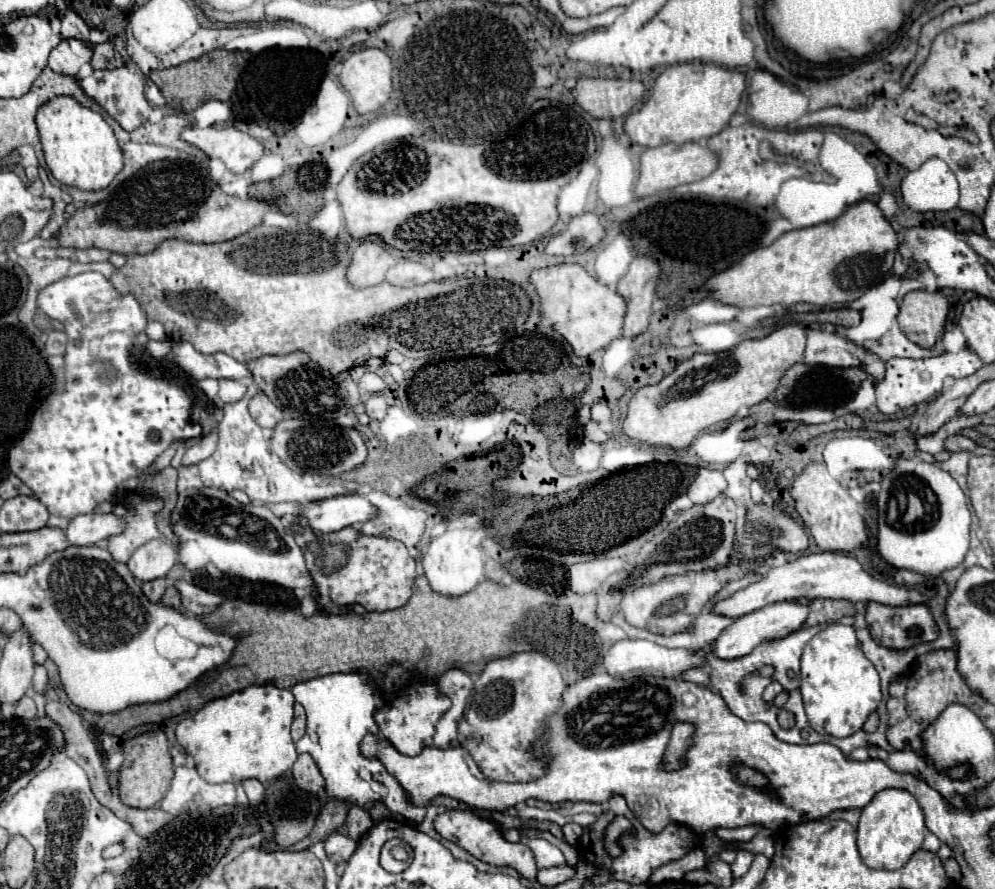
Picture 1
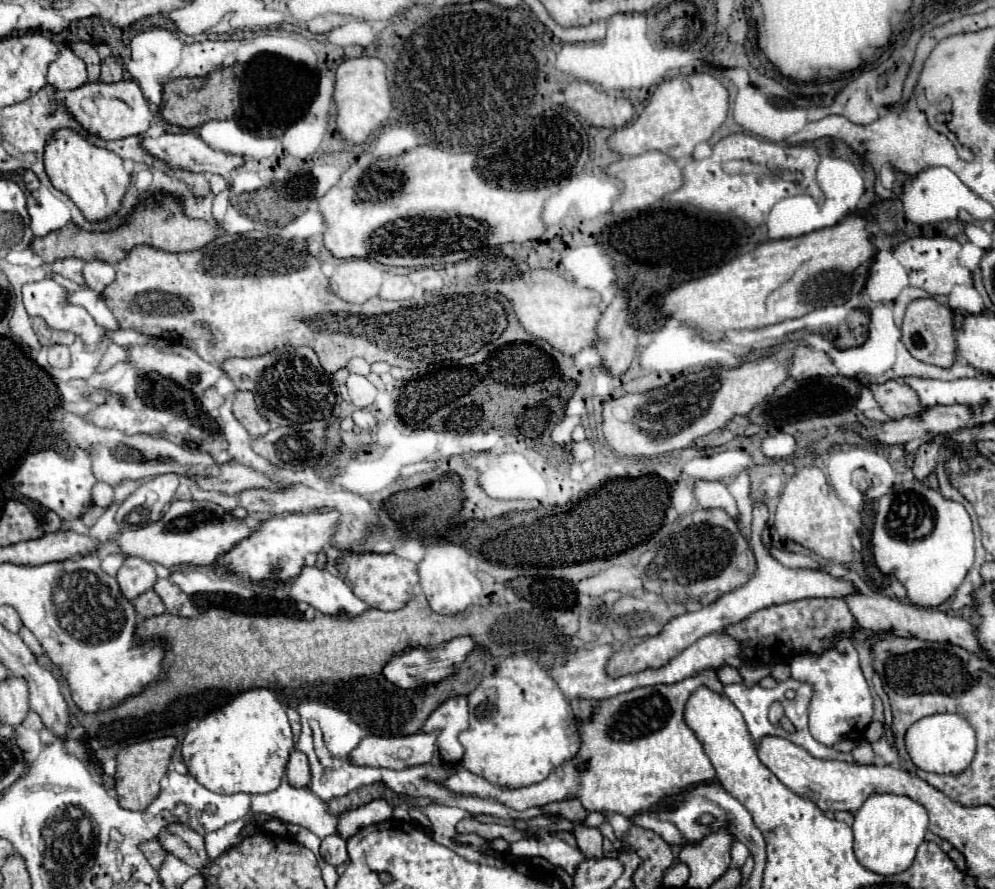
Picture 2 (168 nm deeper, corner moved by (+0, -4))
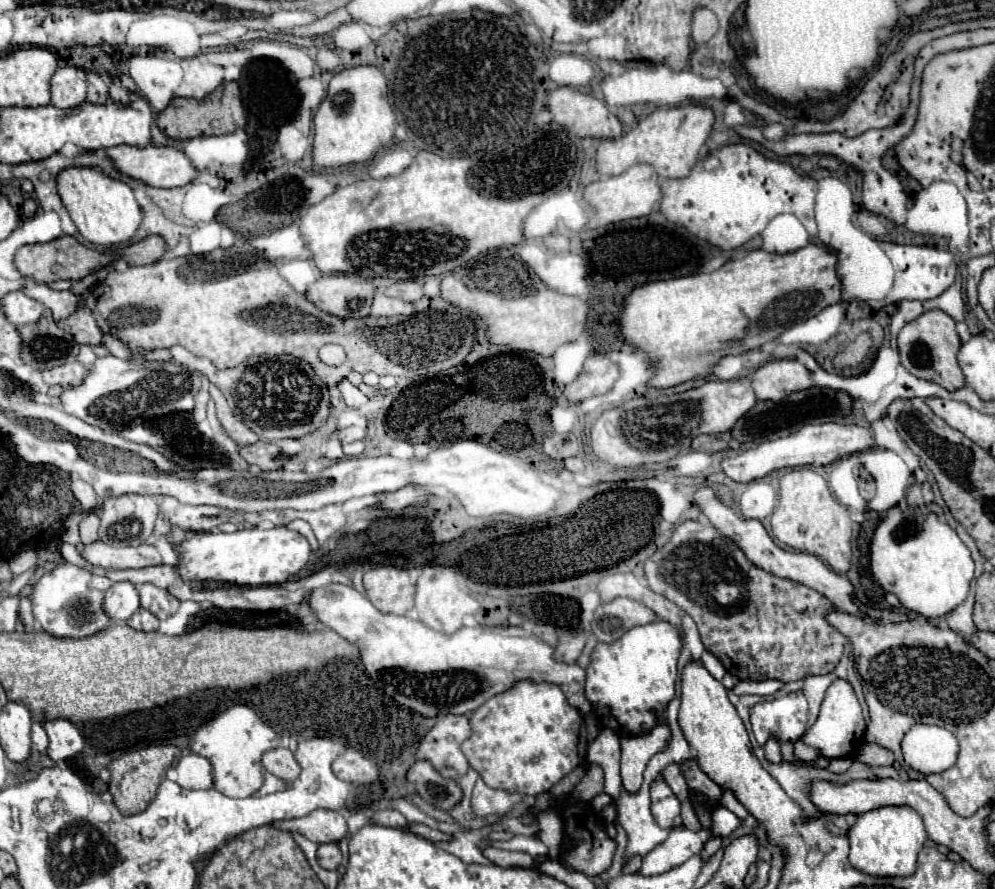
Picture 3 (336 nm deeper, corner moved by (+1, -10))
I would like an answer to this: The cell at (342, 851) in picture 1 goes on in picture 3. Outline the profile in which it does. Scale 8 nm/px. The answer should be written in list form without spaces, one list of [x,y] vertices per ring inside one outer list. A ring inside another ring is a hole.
[[[323,843],[317,851],[317,861],[323,869],[337,869],[341,865],[341,849],[337,843]]]

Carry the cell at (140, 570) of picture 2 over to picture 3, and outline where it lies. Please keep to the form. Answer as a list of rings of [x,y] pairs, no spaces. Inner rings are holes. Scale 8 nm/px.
[[[131,581],[113,583],[105,591],[103,609],[111,619],[127,621],[139,609],[139,591],[137,591],[137,587]]]

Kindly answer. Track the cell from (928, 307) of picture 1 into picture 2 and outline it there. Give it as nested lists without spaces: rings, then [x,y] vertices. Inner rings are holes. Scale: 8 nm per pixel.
[[[916,299],[908,305],[902,325],[902,343],[910,355],[922,363],[938,365],[950,369],[956,361],[956,341],[954,341],[954,321],[952,311],[938,303],[936,299]]]

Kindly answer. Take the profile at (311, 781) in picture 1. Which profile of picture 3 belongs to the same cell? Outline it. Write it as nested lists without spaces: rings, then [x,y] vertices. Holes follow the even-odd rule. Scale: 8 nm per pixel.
[[[285,747],[267,751],[263,755],[263,767],[265,767],[265,771],[273,773],[275,777],[279,777],[283,781],[295,781],[301,771],[295,755]]]

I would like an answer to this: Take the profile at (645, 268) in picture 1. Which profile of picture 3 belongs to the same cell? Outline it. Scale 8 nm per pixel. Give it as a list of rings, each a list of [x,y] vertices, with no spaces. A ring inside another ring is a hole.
[[[593,351],[587,357],[581,375],[571,385],[565,387],[565,397],[573,403],[579,403],[587,397],[603,395],[613,389],[617,377],[619,377],[617,363],[609,361],[605,353]]]

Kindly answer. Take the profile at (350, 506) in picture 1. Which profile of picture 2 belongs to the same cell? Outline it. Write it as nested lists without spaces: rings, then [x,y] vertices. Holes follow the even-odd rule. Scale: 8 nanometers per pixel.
[[[288,513],[288,515],[278,515],[272,519],[266,519],[258,525],[258,529],[236,543],[228,553],[218,557],[218,565],[224,565],[226,569],[234,569],[240,575],[246,575],[254,581],[262,579],[276,579],[280,577],[282,581],[296,577],[310,561],[310,555],[316,555],[322,547],[330,543],[330,537],[334,533],[338,521],[338,513],[310,513],[310,515],[298,515],[298,513]]]

